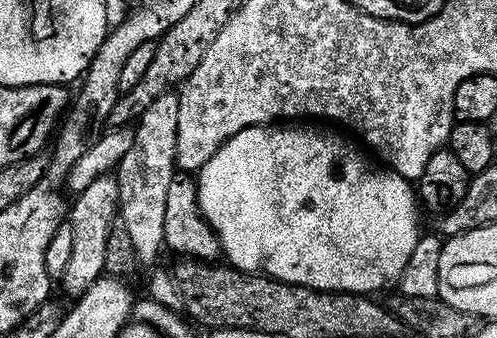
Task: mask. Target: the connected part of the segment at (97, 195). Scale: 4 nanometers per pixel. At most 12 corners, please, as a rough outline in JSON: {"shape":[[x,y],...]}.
{"shape":[[96,177],[68,208],[72,255],[60,284],[77,298],[106,271],[118,178]]}

